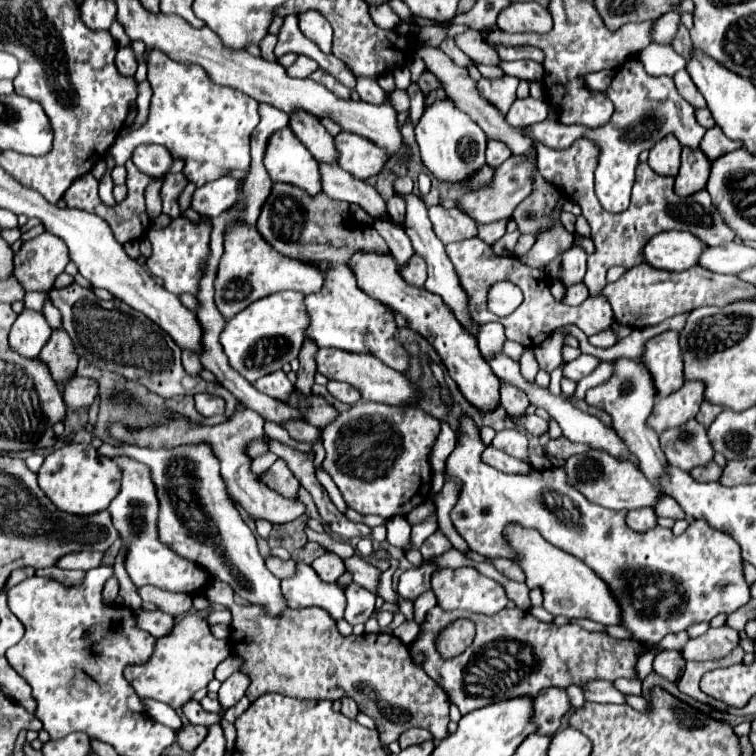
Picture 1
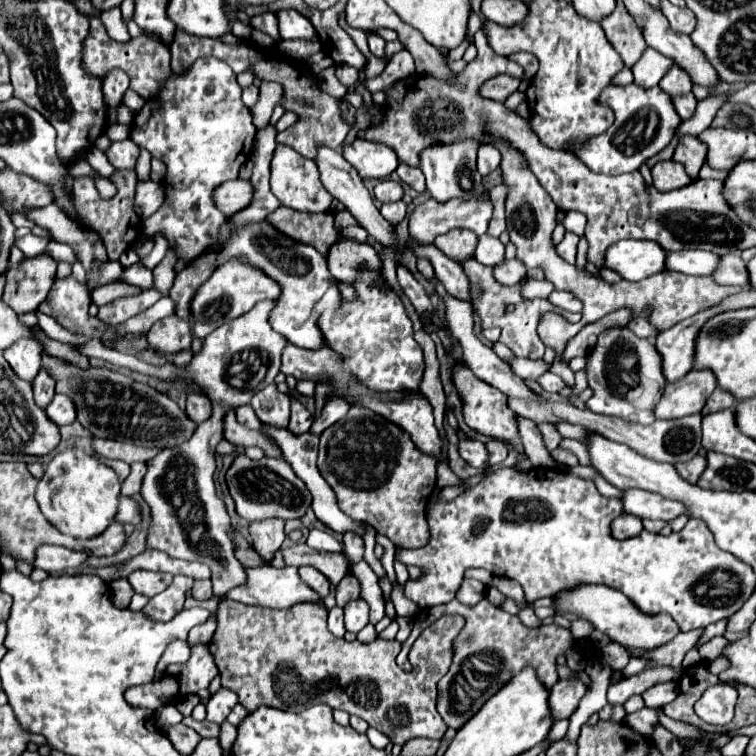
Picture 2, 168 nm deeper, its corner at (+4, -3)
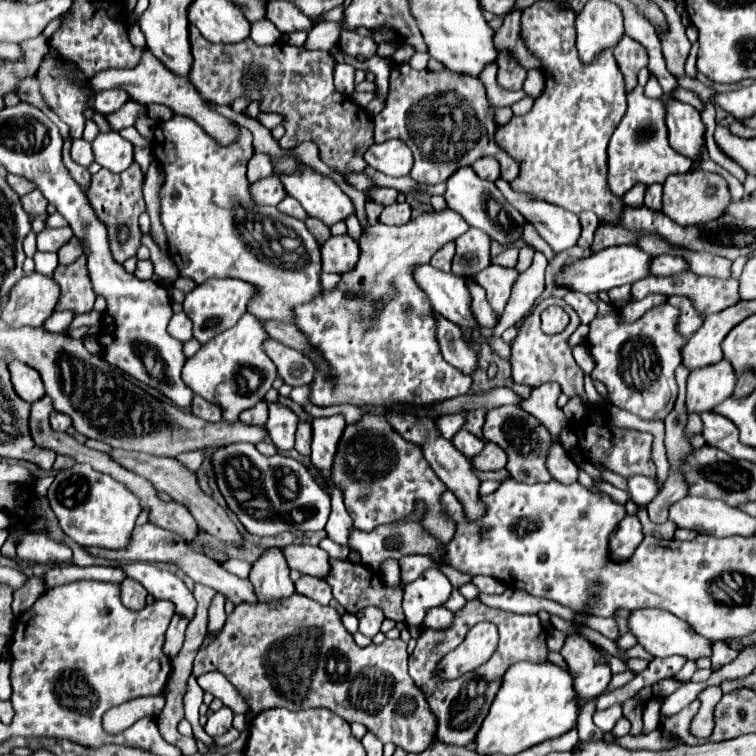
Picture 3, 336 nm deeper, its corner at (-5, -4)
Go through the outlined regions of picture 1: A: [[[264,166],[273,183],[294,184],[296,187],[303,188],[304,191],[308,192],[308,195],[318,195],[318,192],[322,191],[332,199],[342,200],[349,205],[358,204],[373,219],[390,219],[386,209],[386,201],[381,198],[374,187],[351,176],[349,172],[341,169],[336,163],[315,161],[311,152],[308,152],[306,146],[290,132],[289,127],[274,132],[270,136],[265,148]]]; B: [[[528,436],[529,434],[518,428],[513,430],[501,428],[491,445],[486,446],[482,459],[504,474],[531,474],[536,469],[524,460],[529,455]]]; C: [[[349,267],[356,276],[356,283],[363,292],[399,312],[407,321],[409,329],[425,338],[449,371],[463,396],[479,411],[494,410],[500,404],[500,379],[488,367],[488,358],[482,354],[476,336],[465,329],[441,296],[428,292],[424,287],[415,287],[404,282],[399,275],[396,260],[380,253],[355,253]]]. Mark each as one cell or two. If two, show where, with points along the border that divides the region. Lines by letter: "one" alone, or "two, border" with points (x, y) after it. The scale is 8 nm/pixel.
A: two, border (318, 161), (319, 180), (322, 190)
B: two, border (491, 445), (507, 454), (523, 460)
C: one

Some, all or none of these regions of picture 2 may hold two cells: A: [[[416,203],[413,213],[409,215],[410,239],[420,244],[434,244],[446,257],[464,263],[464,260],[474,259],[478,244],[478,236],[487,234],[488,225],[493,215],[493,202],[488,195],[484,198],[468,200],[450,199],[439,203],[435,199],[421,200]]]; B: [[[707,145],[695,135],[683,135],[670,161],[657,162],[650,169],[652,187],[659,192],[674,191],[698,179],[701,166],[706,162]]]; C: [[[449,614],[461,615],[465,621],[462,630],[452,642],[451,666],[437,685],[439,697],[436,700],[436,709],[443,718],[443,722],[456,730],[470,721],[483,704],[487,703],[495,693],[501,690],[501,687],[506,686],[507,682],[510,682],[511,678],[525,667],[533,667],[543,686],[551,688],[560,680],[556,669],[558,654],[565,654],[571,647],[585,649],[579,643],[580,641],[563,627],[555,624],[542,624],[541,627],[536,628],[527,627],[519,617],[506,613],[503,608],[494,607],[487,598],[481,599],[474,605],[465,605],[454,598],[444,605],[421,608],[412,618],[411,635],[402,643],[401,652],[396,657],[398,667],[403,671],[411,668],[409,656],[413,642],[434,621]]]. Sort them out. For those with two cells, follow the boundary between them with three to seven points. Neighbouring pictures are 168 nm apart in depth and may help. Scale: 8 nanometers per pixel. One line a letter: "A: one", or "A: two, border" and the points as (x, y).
A: two, border (477, 236), (471, 230), (458, 227), (440, 234), (433, 241), (434, 243)
B: two, border (671, 160), (678, 162), (694, 179)
C: one

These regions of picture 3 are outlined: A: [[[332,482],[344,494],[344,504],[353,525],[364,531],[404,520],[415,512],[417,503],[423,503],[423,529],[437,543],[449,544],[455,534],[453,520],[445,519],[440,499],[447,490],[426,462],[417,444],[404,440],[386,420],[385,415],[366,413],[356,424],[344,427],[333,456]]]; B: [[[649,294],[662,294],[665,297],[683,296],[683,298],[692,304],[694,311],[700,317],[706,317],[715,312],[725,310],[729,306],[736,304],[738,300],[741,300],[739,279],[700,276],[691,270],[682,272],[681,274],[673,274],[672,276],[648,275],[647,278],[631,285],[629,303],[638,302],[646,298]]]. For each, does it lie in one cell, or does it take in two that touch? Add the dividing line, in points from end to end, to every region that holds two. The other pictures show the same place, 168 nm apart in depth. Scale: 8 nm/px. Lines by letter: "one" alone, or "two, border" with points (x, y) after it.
A: one
B: one

